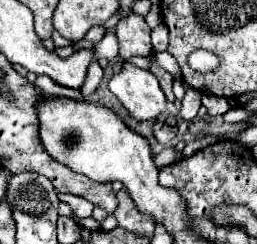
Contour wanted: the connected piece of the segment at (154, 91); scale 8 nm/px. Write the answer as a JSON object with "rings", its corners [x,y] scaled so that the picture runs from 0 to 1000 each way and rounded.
{"rings":[[[482,254],[482,279],[428,320],[420,361],[529,492],[599,492],[646,451],[646,393],[584,287]]]}

